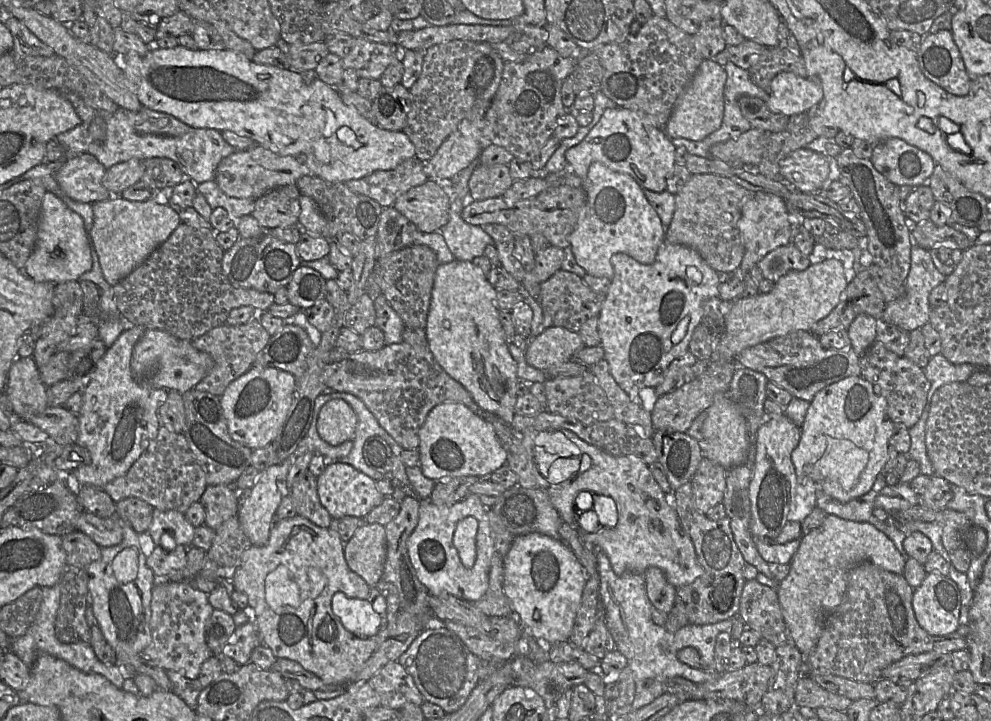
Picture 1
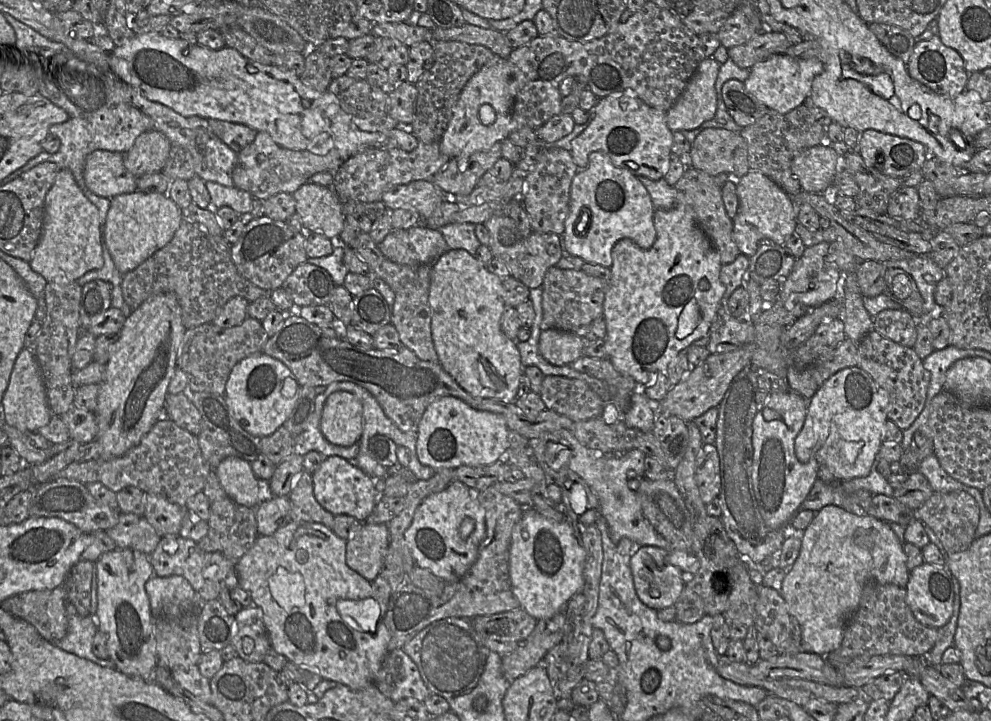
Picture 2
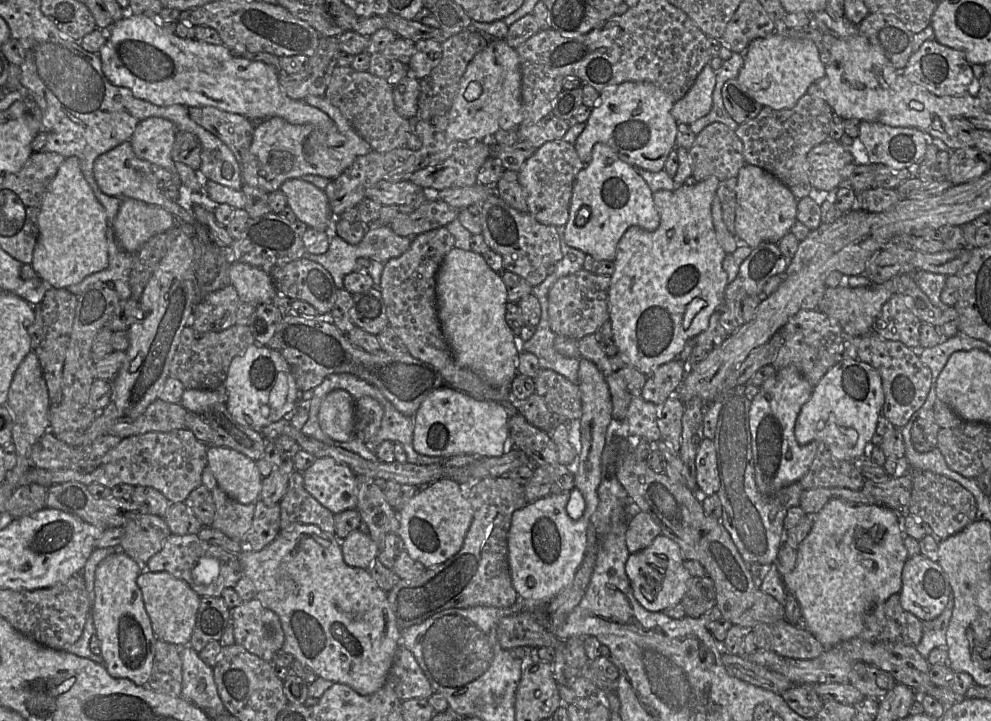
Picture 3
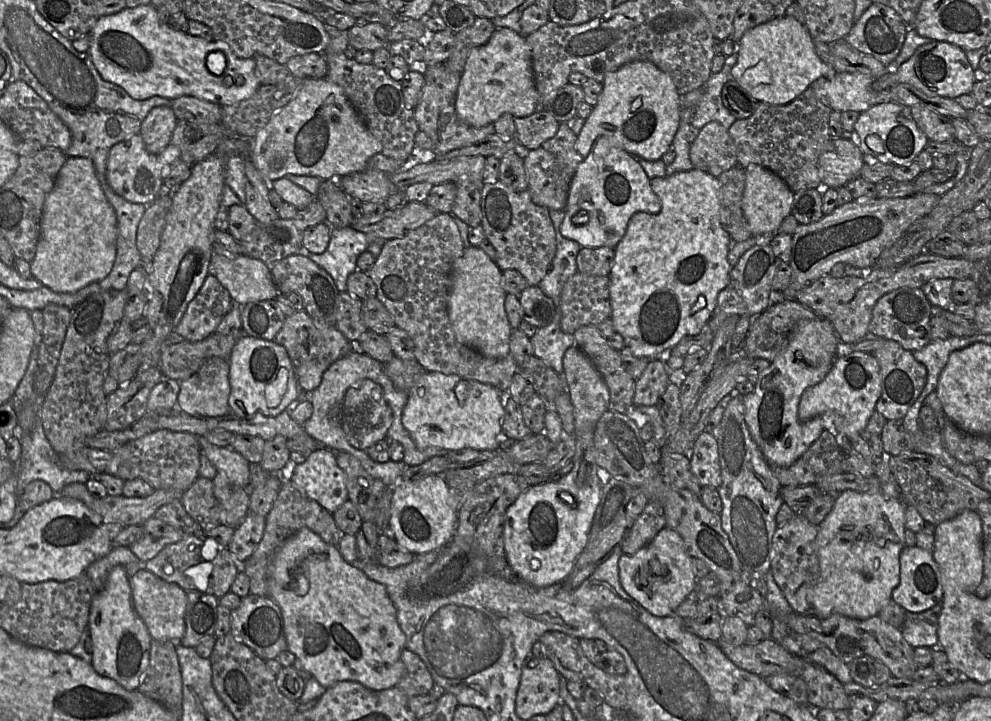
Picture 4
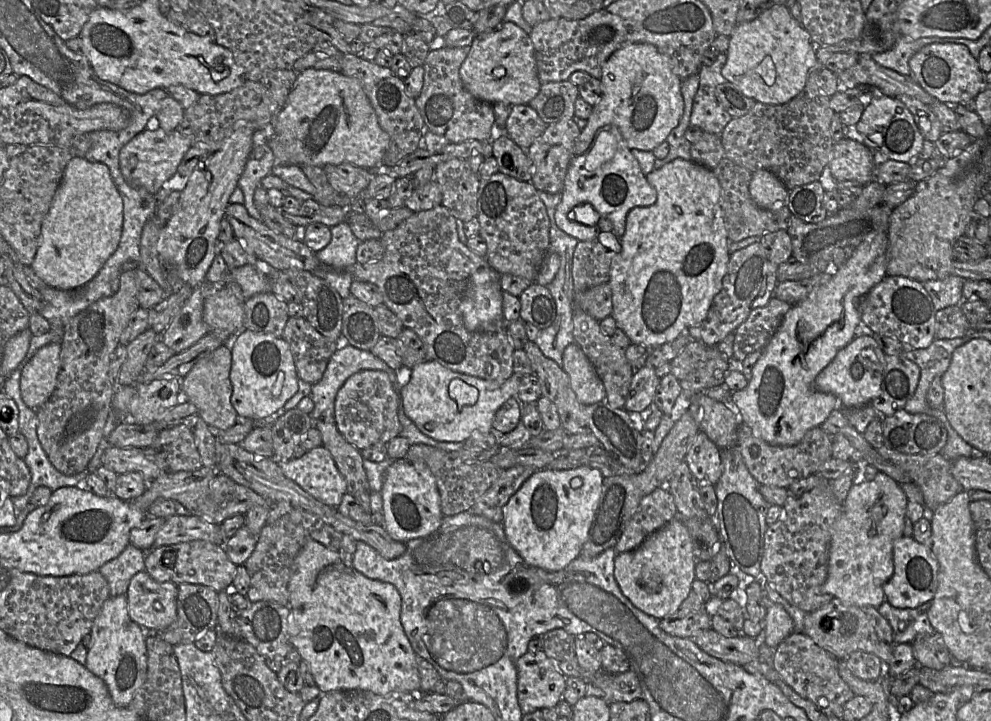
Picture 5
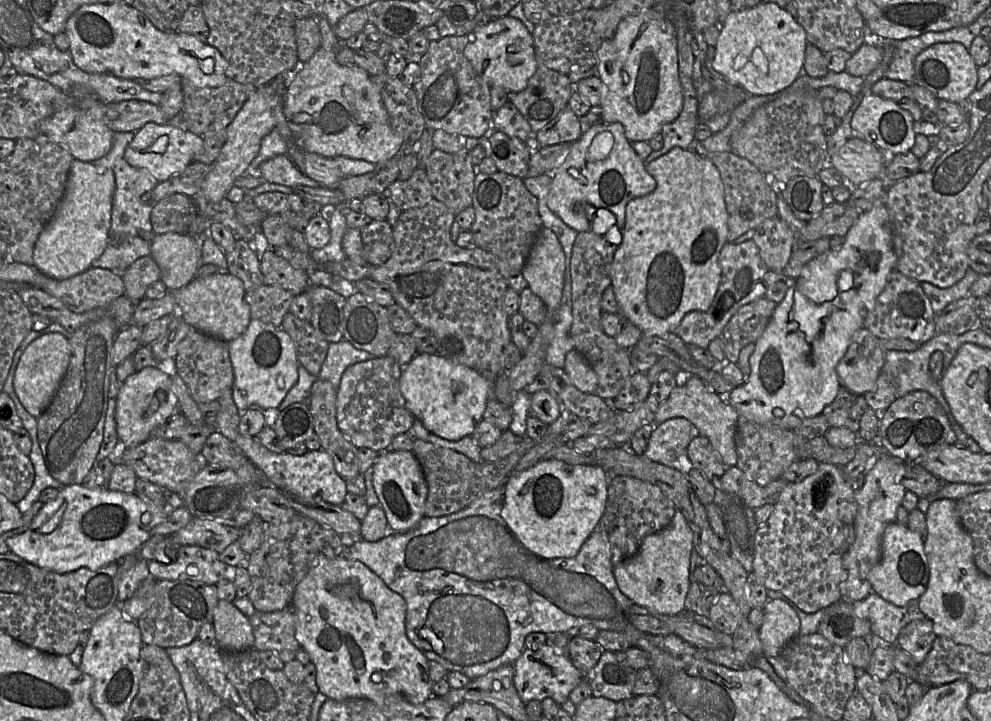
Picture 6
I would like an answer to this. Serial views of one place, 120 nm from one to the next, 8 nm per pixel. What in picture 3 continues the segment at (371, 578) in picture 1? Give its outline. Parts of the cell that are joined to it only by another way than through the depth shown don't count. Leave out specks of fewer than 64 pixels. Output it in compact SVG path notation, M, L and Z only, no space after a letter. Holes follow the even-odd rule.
M354 530L340 540L344 561L351 567L369 570L378 556L378 546L370 534Z

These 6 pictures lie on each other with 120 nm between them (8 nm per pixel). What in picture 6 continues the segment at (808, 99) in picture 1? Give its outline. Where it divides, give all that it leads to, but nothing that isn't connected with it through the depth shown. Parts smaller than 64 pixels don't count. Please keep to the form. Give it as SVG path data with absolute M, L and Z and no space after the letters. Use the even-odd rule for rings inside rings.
M764 3L729 14L720 26L712 66L730 84L743 88L749 95L775 94L789 87L802 72L807 45L803 27L776 3Z

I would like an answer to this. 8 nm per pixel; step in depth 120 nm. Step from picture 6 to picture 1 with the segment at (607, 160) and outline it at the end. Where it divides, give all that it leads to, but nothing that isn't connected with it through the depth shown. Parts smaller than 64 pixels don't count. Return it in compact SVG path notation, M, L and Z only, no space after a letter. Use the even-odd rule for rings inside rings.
M593 162L585 179L568 169L564 172L564 181L574 188L582 187L587 194L584 219L569 236L576 262L586 273L612 279L611 257L616 253L627 254L642 264L655 261L658 249L665 241L666 228L633 177L613 171L601 162Z

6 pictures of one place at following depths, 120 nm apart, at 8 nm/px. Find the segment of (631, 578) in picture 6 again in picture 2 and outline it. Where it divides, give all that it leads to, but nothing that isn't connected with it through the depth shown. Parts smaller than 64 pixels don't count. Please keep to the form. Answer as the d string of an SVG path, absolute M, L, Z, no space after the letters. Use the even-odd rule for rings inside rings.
M643 546L630 559L635 591L654 610L675 605L685 586L685 573L669 564L668 554L656 546Z

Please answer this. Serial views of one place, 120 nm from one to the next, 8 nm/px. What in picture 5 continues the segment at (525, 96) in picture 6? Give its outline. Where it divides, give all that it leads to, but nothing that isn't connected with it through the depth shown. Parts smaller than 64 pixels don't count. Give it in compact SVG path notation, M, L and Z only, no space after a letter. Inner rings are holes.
M569 80L542 83L537 96L529 106L546 124L554 124L563 119L573 119L575 101L579 97L578 86Z

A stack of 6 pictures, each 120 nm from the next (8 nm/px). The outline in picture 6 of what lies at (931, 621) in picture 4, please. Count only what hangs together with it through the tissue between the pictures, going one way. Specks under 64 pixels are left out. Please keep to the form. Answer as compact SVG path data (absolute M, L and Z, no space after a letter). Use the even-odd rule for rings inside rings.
M876 593L852 603L854 613L871 624L871 635L878 642L897 643L903 627L915 620L928 619L919 608L919 599L903 607L896 606Z

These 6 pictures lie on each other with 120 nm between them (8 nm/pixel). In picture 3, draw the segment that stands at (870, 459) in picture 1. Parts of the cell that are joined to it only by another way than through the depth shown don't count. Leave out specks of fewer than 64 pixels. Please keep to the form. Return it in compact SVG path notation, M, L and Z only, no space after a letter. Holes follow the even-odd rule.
M859 360L838 361L820 379L809 400L802 406L794 427L796 441L800 445L812 441L824 443L835 457L849 461L858 460L864 455L867 444L871 443L883 404L882 382L876 370Z

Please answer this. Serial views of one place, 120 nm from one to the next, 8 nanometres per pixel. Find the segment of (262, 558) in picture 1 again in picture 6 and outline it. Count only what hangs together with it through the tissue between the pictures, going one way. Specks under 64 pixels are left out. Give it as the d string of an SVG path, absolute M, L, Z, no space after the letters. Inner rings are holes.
M319 554L312 561L312 567L305 577L296 586L291 609L295 614L295 637L299 644L308 652L316 668L316 683L318 692L323 693L328 699L344 700L349 698L365 698L382 704L384 699L392 694L403 695L414 705L423 704L433 695L433 681L430 677L429 659L409 640L406 634L407 602L403 596L390 589L385 582L370 570L365 564L357 560L350 560L344 556L328 558Z

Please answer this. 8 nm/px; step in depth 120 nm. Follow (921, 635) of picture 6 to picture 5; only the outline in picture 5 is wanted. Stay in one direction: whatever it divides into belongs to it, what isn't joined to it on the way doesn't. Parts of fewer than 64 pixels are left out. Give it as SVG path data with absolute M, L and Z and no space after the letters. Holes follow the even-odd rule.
M938 632L931 635L920 634L911 645L918 666L941 670L949 665L963 665L953 659L942 635Z

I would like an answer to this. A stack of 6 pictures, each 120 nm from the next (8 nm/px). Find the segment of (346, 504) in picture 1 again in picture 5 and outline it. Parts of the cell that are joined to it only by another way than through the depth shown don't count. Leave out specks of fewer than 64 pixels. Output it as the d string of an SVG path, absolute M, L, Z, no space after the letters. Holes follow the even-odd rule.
M322 446L301 458L277 462L282 473L317 500L338 507L347 493L347 484L330 451Z

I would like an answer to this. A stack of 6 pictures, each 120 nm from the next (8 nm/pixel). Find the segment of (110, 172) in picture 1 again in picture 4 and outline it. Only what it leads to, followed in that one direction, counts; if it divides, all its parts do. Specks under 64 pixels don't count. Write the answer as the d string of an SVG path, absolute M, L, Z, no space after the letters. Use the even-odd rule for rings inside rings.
M171 107L153 108L142 122L139 131L146 150L151 154L160 154L171 143L178 121Z

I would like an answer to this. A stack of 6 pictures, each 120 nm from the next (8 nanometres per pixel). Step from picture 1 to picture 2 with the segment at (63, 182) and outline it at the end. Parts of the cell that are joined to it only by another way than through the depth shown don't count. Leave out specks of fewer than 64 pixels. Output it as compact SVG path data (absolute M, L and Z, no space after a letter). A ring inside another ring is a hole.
M97 150L87 156L83 174L85 184L92 193L111 199L136 191L139 177L125 168L124 154Z

